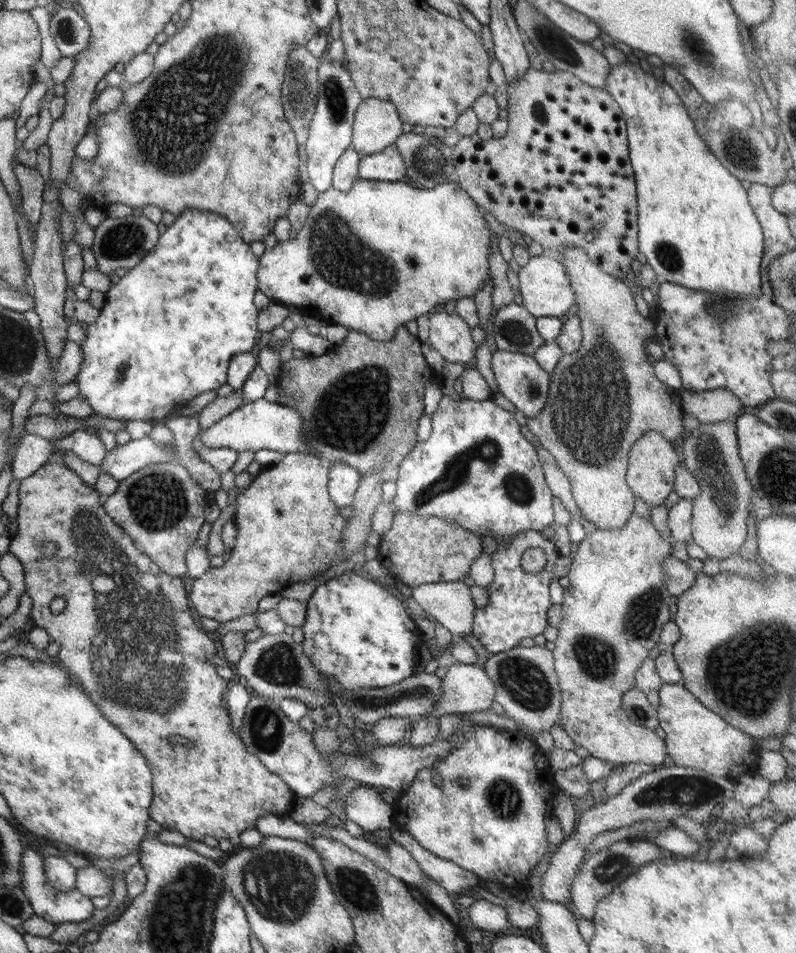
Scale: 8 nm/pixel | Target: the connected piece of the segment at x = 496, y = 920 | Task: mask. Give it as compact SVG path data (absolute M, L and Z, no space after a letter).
M476 899L468 910L470 922L480 931L500 932L510 927L505 908L486 899Z

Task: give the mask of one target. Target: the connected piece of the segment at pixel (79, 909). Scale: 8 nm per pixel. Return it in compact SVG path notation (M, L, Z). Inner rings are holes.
M27 848L21 866L22 884L20 884L20 889L22 889L22 892L26 892L26 897L34 908L35 916L44 918L55 926L68 922L84 922L84 920L89 920L92 917L95 907L90 898L82 895L76 888L66 893L58 893L48 885L46 873L44 873L44 860L37 852Z

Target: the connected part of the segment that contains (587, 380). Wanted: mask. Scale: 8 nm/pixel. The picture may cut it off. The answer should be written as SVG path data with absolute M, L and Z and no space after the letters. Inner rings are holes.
M567 244L560 261L566 267L576 295L581 320L581 347L558 361L550 376L549 396L540 415L528 419L527 426L541 446L556 459L570 481L572 496L582 517L595 529L624 528L634 514L635 500L626 475L629 452L646 432L658 432L665 440L675 441L686 431L682 425L683 406L678 390L662 384L648 362L647 342L655 336L655 323L636 309L634 290L626 280L610 276L594 264L581 248Z

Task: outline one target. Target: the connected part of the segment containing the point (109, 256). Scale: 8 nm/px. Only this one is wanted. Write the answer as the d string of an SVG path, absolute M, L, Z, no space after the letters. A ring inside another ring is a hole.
M144 215L124 216L122 218L112 218L107 216L96 228L95 237L91 246L96 259L96 268L102 274L110 274L116 268L131 269L157 246L161 232L157 224L148 220Z

